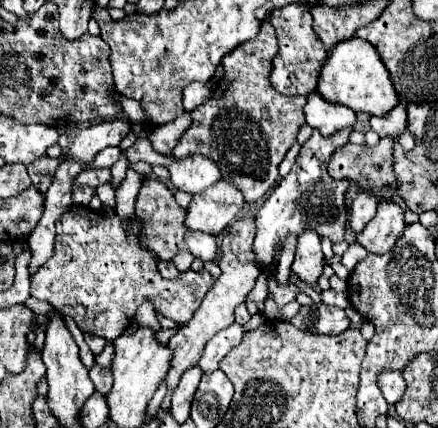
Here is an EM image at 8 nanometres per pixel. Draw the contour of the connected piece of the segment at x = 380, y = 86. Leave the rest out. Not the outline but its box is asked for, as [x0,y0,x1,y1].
[317,36,399,116]

